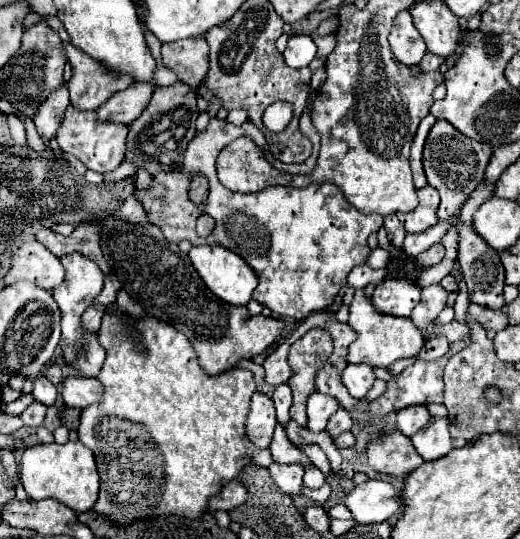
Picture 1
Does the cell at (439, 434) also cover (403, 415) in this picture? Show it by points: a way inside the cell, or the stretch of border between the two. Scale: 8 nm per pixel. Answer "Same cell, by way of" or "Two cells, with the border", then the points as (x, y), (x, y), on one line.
Two cells, with the border (411, 438), (414, 434), (417, 434), (423, 427), (426, 427), (426, 424), (429, 424), (429, 421), (432, 419), (432, 416)

